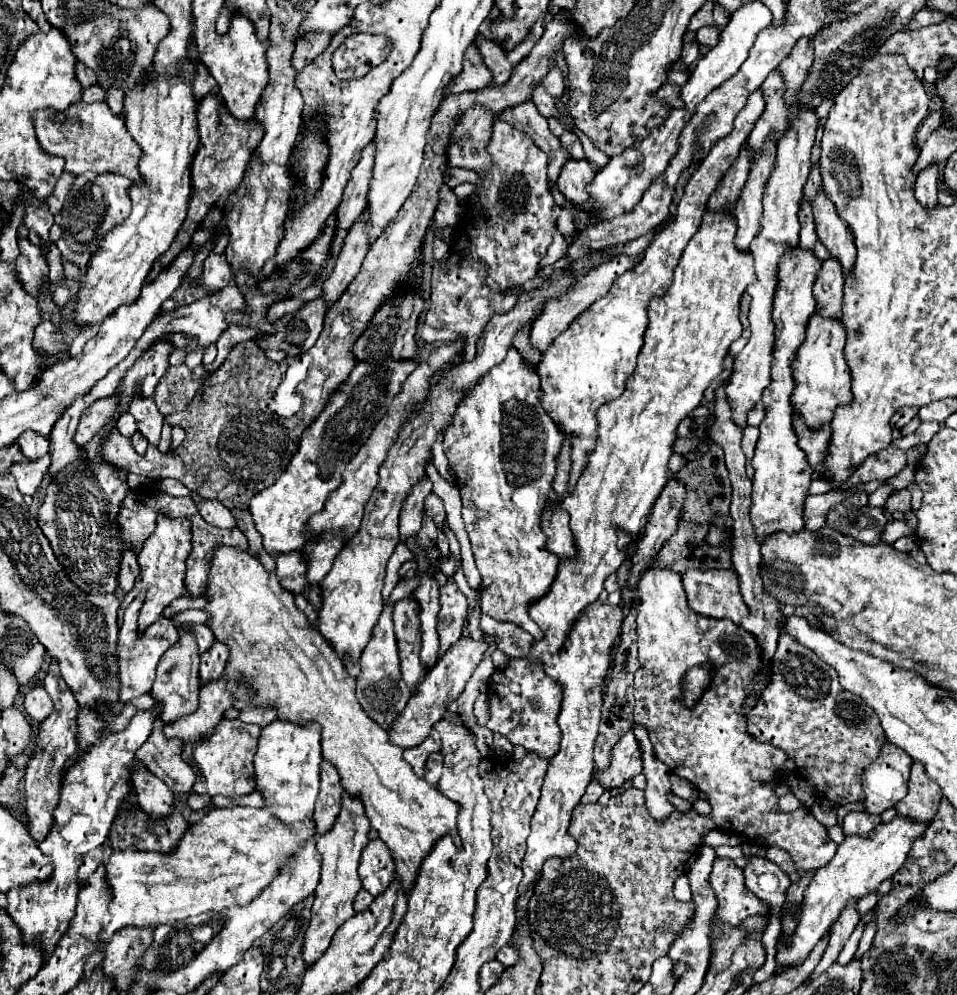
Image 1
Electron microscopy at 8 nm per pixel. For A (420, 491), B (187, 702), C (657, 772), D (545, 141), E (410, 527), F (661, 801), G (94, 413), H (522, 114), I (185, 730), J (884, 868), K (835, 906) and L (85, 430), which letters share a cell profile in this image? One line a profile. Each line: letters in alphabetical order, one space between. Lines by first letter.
A E
B
C F
D H
G L
I
J K

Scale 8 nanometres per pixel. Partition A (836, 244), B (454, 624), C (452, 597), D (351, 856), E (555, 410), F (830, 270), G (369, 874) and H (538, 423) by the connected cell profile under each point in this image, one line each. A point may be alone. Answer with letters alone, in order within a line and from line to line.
A
B C
D
E
F
G
H

